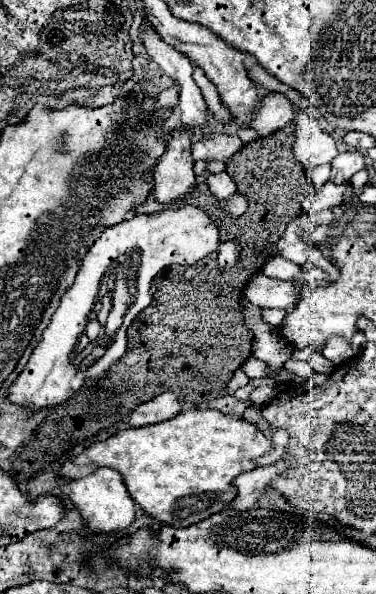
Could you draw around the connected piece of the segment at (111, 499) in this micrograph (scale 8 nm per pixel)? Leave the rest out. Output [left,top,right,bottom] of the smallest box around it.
[61,468,135,532]

